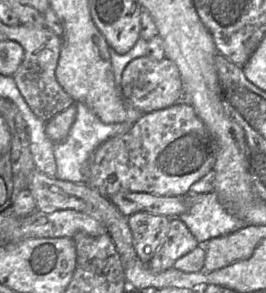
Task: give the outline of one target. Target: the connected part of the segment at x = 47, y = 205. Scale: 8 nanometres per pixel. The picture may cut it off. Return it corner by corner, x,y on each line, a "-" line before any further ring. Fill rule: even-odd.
35,168
29,177
28,190
33,195
36,207
40,211
52,212
55,210
72,209
85,213
102,223
106,227
107,233
111,236
117,248
123,267
129,261
137,257
127,217
112,204
109,198
100,195
95,189
87,184
78,184
52,178

